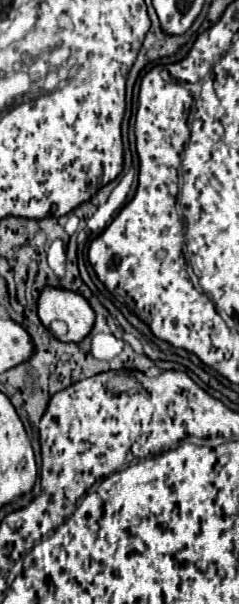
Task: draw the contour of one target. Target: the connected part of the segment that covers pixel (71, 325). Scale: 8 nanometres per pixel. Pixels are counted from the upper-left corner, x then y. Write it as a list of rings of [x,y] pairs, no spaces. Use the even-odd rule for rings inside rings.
[[[47,285],[37,301],[37,315],[41,323],[49,329],[51,321],[59,319],[67,323],[67,333],[61,335],[61,341],[79,343],[93,327],[95,313],[87,299],[83,299],[75,291],[67,291],[61,287]]]

